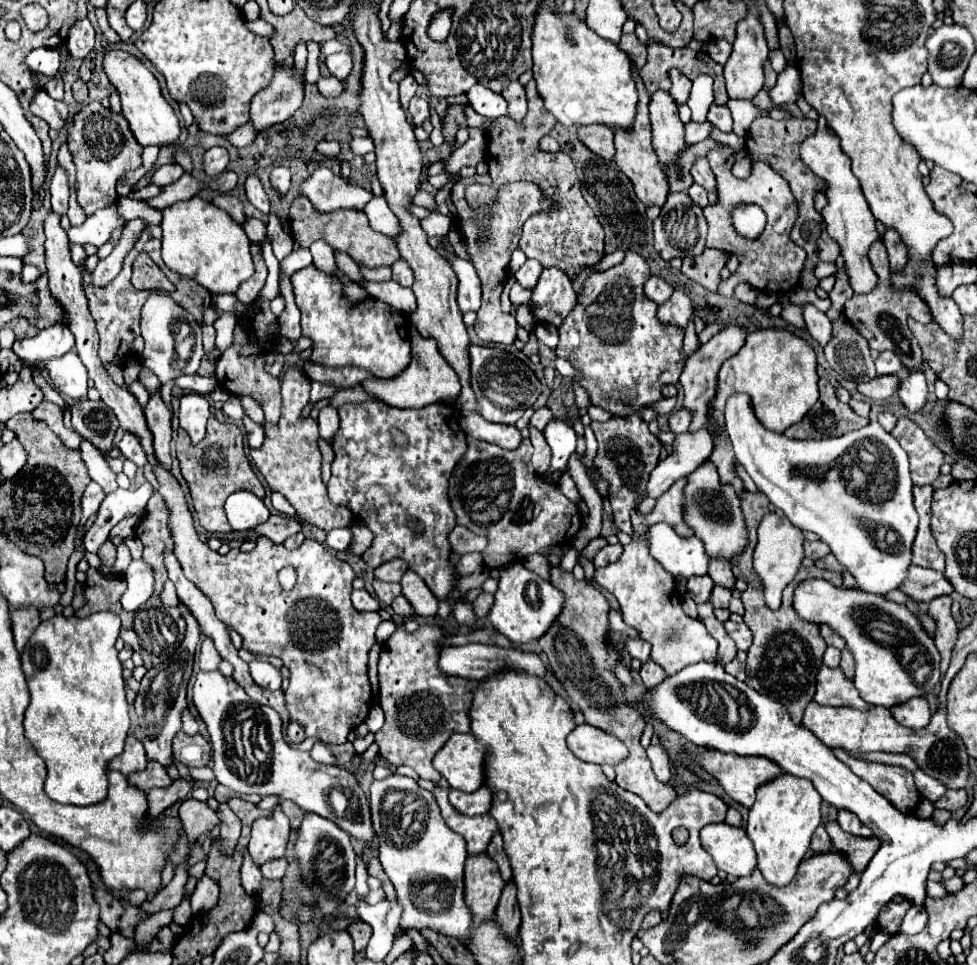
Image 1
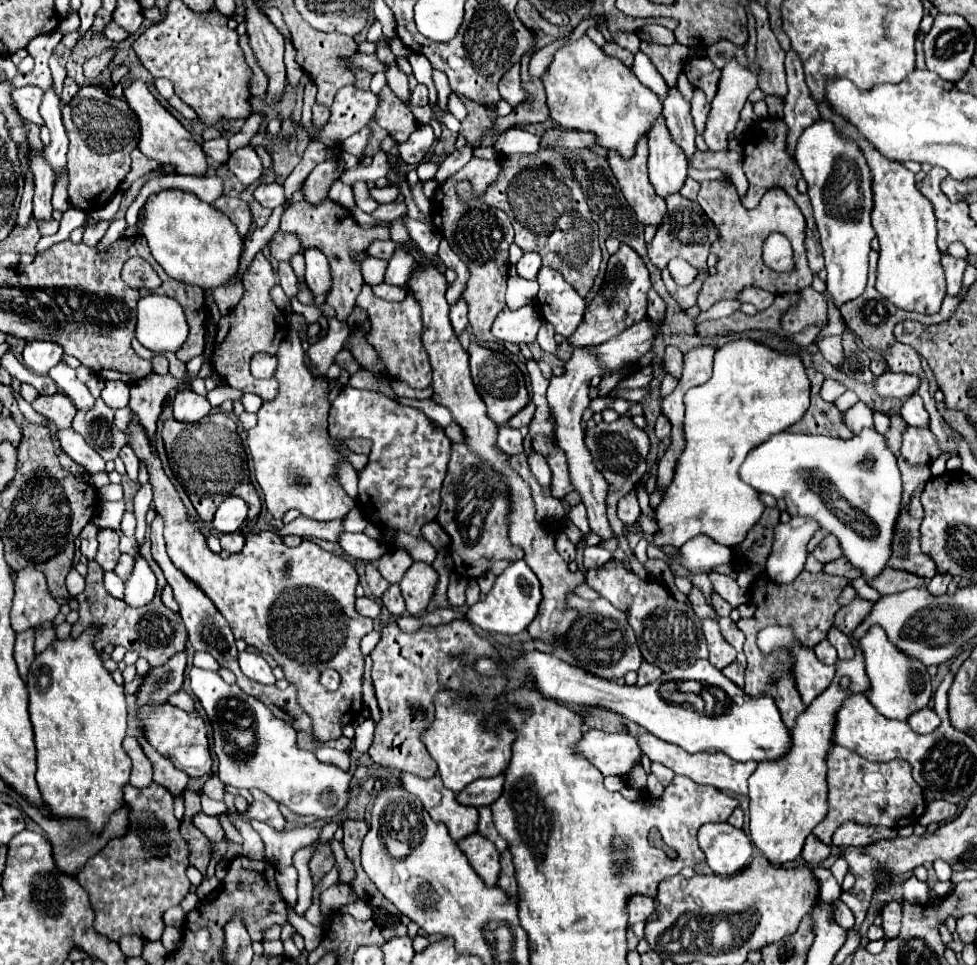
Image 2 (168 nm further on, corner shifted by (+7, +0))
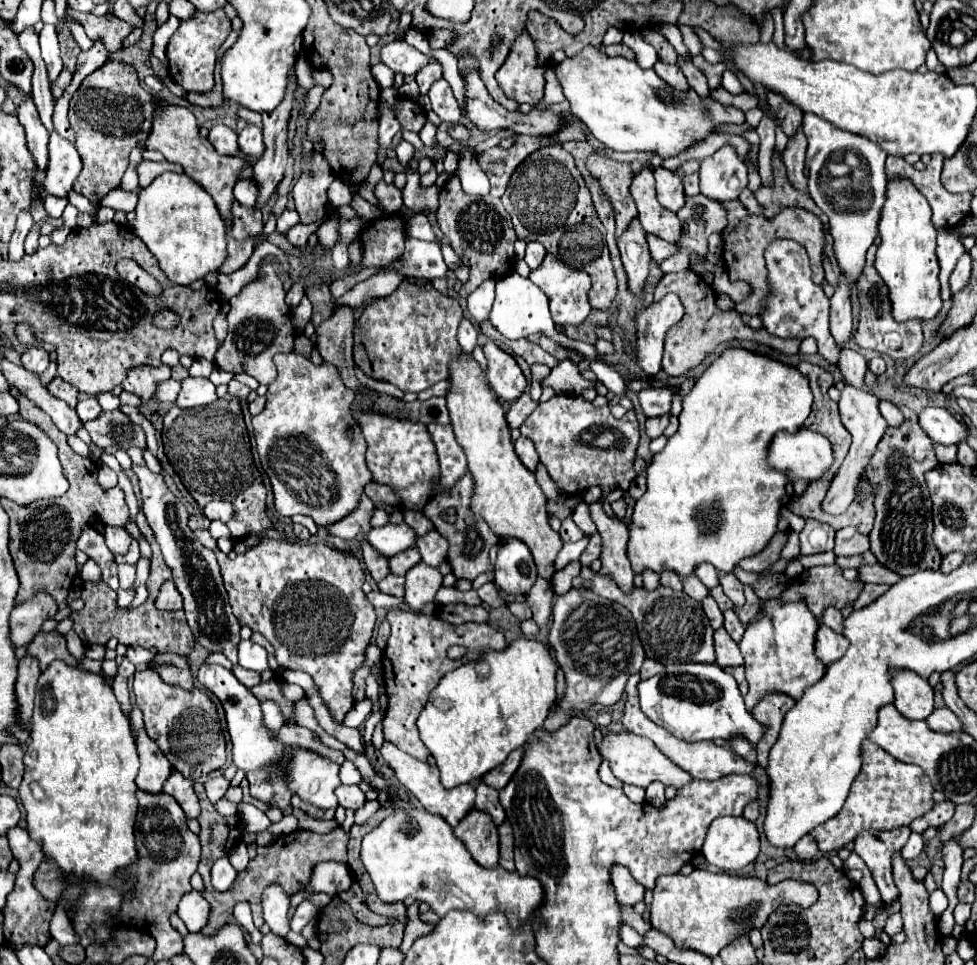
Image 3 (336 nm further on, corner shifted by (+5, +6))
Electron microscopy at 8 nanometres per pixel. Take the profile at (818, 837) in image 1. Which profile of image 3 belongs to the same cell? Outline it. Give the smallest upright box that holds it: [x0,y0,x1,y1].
[794,834,818,860]

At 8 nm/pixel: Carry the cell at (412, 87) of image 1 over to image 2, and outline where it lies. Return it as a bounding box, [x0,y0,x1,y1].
[374,86,418,144]

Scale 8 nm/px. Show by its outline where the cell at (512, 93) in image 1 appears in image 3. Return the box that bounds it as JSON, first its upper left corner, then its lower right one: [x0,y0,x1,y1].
[496,30,544,106]

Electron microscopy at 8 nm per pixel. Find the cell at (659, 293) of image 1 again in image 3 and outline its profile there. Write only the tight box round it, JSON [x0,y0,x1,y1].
[638,294,684,376]

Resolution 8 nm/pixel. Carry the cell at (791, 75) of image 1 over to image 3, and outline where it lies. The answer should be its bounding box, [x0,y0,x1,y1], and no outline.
[722,70,746,94]

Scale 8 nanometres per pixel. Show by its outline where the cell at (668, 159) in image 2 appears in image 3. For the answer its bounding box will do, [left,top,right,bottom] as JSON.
[654,166,686,212]

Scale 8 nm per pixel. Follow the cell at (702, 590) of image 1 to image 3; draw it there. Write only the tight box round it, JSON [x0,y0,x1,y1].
[702,596,722,630]

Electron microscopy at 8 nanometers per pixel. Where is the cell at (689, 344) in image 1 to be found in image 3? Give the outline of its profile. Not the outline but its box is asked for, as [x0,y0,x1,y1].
[640,386,674,418]

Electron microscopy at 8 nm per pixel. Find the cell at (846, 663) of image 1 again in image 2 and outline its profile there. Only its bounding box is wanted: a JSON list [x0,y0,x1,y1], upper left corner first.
[828,626,854,660]

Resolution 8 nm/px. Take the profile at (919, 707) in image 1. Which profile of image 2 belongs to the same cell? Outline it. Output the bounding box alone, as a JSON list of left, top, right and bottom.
[908,708,940,734]

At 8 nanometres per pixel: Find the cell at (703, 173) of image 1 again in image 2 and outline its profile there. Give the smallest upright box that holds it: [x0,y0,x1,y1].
[664,86,696,158]

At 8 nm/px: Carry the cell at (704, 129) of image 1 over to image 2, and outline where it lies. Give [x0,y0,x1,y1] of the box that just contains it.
[704,60,756,150]

